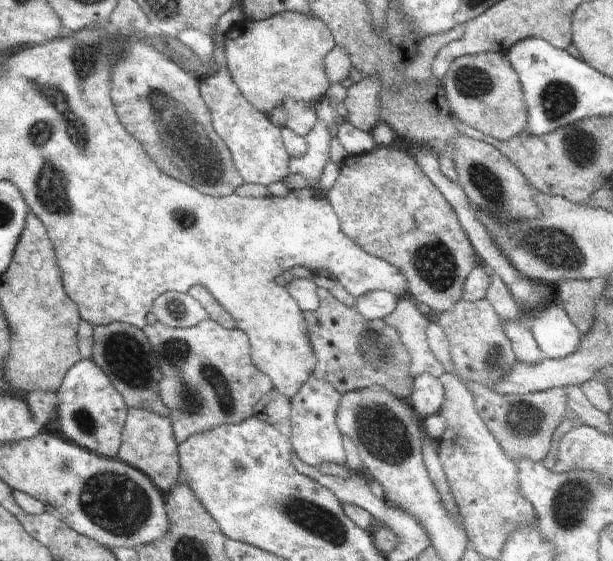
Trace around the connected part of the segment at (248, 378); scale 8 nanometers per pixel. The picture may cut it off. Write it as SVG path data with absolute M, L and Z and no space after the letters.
M208 319L196 326L180 330L166 328L160 322L156 322L146 324L143 331L156 354L158 368L162 372L158 392L165 408L168 408L168 417L172 422L172 430L178 445L194 434L208 432L222 424L240 424L252 417L256 402L273 389L270 378L252 364L248 335L240 329L228 330L218 322Z

